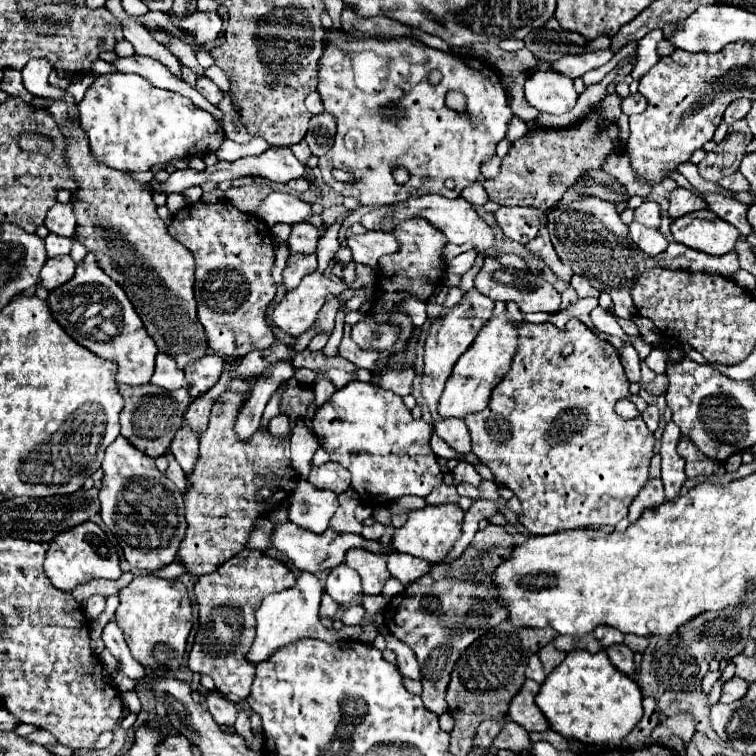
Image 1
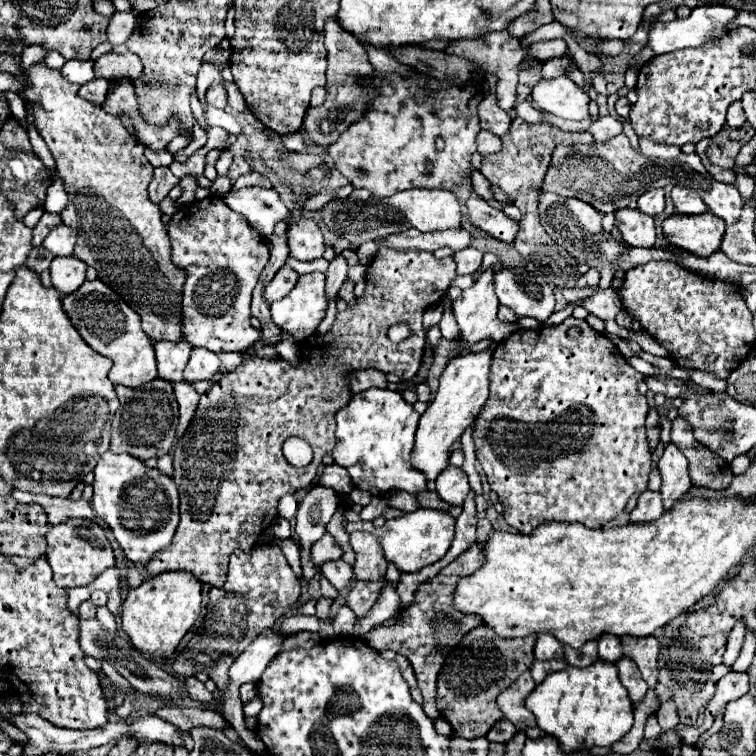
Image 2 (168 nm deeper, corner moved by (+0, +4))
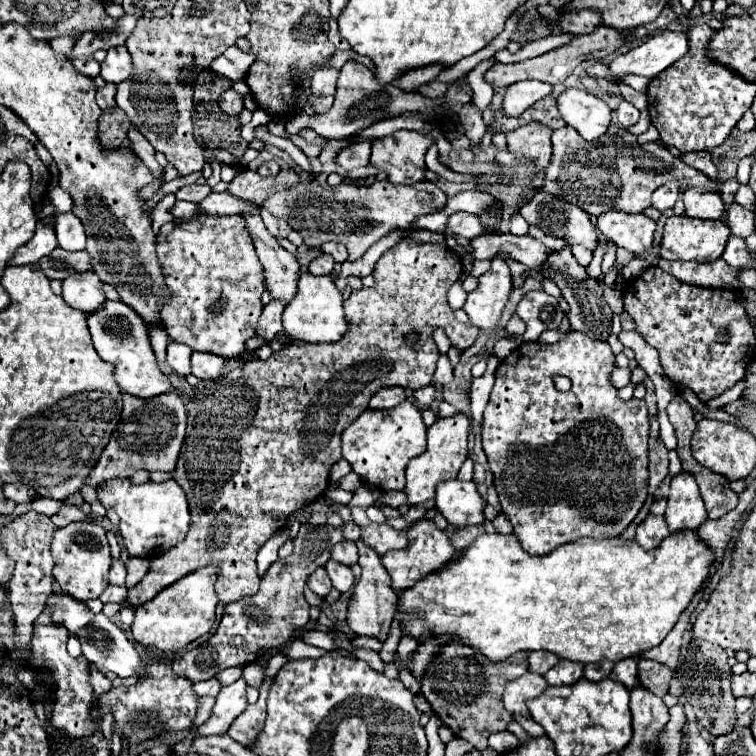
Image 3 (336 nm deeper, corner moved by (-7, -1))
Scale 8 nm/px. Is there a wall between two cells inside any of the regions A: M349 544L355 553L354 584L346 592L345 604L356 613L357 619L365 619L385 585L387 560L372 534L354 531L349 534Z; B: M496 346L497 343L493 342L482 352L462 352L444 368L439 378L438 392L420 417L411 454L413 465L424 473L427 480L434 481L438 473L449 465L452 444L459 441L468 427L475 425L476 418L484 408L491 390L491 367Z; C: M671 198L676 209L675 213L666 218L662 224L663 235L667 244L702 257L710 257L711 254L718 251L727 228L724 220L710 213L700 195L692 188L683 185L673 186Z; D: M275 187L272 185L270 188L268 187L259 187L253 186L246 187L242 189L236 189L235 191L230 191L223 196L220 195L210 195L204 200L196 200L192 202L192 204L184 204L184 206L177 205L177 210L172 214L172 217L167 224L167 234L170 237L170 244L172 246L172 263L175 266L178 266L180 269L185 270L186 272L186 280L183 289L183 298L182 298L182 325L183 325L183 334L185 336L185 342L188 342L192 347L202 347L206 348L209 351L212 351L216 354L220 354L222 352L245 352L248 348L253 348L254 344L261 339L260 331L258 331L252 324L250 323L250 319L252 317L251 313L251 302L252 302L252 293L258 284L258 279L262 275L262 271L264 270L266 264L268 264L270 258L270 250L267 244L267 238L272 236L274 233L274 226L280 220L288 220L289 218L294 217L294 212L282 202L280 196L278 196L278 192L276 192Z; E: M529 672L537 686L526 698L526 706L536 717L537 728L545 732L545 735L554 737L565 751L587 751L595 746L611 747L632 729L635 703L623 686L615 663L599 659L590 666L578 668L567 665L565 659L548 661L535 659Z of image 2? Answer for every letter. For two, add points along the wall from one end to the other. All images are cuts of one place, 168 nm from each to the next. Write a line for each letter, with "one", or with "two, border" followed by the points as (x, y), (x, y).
A: two, border (384, 579), (380, 578), (374, 582), (371, 580), (354, 581)
B: one
C: two, border (707, 211), (694, 214), (675, 212)
D: two, border (221, 196), (226, 203), (243, 215), (266, 238)
E: two, border (566, 664), (562, 669), (552, 671), (537, 683)

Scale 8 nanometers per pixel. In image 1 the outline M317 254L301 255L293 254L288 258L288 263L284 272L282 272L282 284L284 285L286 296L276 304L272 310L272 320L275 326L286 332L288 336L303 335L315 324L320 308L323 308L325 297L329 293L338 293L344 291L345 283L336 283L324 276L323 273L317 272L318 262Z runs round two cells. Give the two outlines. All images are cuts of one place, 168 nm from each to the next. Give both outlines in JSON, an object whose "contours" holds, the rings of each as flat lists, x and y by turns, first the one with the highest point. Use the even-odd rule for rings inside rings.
{"contours":[[[293,254,288,258,288,263,282,272,282,284,286,293,295,290,307,274,312,274,318,268,317,254,301,255]],[[315,271,307,274,295,290,288,291,276,304,272,320,288,336,303,335,315,324,326,295,344,291,345,288,345,283,333,282,323,273]]]}

